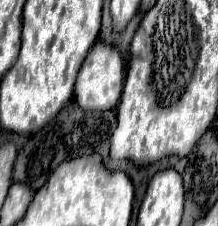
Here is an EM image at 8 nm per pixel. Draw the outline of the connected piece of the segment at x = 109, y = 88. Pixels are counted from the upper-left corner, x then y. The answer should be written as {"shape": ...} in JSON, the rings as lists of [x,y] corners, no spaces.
{"shape":[[[94,43],[90,53],[86,55],[74,89],[74,99],[84,111],[108,111],[114,109],[120,101],[120,93],[124,87],[124,59],[120,51],[106,43]]]}

